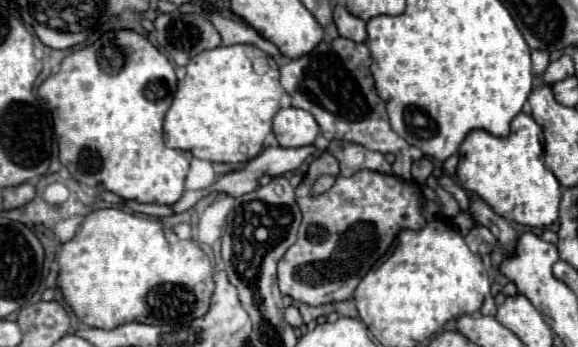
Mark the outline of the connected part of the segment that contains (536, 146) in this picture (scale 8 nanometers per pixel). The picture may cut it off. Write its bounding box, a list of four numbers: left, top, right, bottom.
[456,113,560,227]

